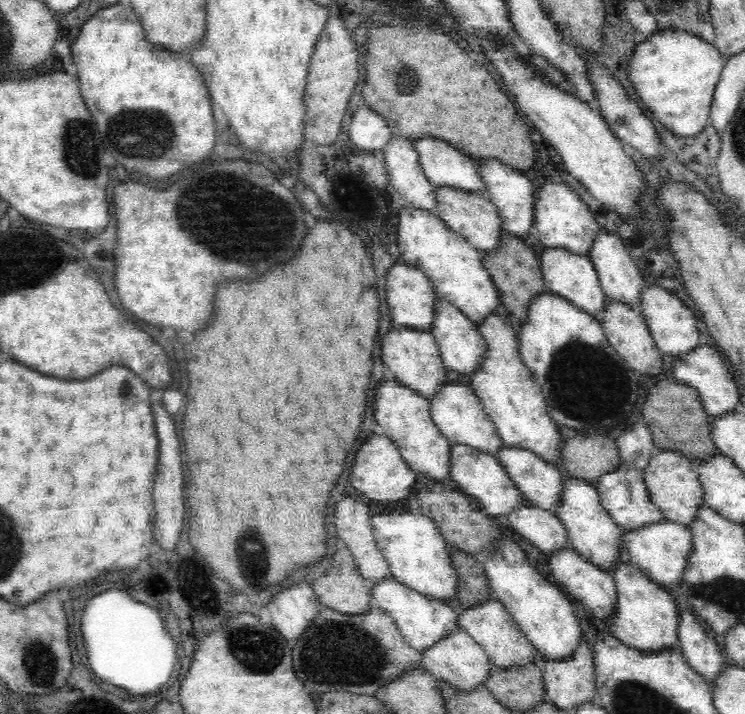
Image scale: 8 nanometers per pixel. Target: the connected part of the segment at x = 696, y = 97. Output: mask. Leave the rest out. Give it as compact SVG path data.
M657 30L645 38L638 38L628 78L640 95L641 103L647 113L656 117L670 132L680 138L694 138L710 123L710 106L719 81L725 59L709 42L684 30Z

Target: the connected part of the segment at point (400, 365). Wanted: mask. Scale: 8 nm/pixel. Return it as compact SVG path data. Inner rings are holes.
M392 324L380 340L380 360L386 367L388 376L396 378L402 385L416 390L428 400L446 382L447 368L439 355L438 345L431 331Z

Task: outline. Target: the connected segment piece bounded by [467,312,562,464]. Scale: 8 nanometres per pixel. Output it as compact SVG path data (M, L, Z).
M489 312L475 323L485 344L479 365L469 374L468 387L476 394L484 413L497 430L503 445L530 450L547 462L557 464L560 458L561 435L558 426L548 415L541 390L532 373L519 355L517 334L510 318Z

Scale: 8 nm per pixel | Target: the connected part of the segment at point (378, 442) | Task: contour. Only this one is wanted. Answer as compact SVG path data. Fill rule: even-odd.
M370 434L360 444L348 478L350 478L350 486L354 486L358 492L370 500L395 505L403 498L408 499L410 496L410 491L416 483L416 472L403 460L395 442L392 442L386 434Z

